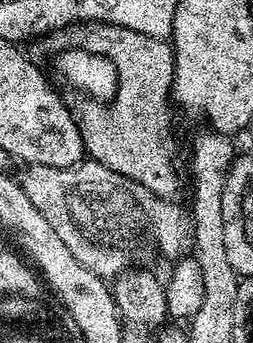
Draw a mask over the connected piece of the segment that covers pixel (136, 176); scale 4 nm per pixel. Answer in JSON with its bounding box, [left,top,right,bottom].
[44,23,182,199]

